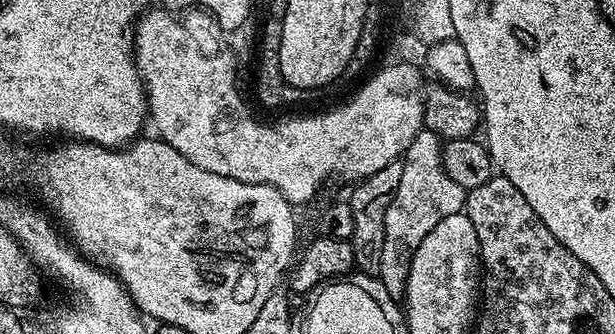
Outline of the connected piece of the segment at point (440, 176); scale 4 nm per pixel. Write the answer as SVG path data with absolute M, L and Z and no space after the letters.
M423 126L416 138L408 142L408 150L400 157L400 186L396 186L394 197L384 214L384 246L380 250L380 270L376 277L387 297L405 297L412 258L420 242L424 242L424 238L428 238L428 234L436 230L444 218L448 218L448 214L465 209L467 191L452 180L442 165L443 145L436 133Z

